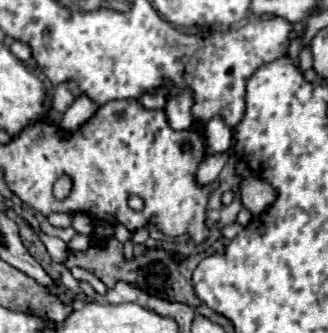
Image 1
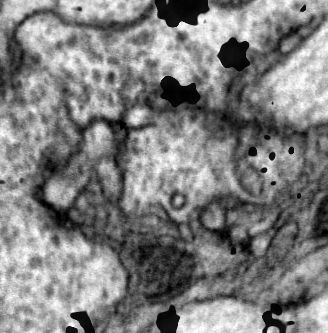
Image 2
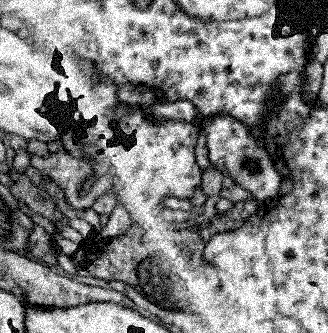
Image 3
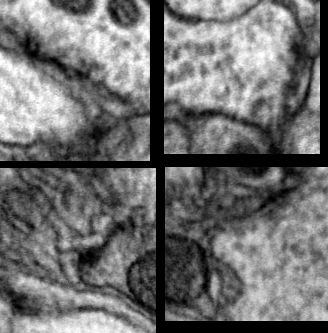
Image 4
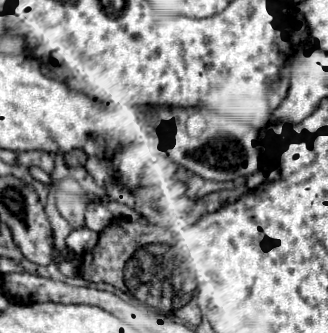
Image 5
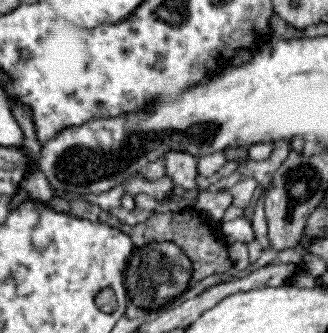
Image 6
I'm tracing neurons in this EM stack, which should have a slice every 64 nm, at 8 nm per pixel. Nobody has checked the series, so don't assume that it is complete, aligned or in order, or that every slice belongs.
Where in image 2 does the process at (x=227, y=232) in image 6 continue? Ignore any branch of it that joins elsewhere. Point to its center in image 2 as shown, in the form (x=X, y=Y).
(x=211, y=217)

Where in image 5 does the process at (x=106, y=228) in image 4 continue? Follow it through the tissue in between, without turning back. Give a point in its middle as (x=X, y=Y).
(x=98, y=216)

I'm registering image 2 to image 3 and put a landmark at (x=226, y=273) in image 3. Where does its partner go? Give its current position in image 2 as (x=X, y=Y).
(x=97, y=279)

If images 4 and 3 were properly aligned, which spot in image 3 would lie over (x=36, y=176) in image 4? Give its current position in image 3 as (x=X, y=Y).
(x=49, y=166)

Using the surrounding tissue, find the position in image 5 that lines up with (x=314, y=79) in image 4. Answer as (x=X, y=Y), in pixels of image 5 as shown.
(x=296, y=72)

